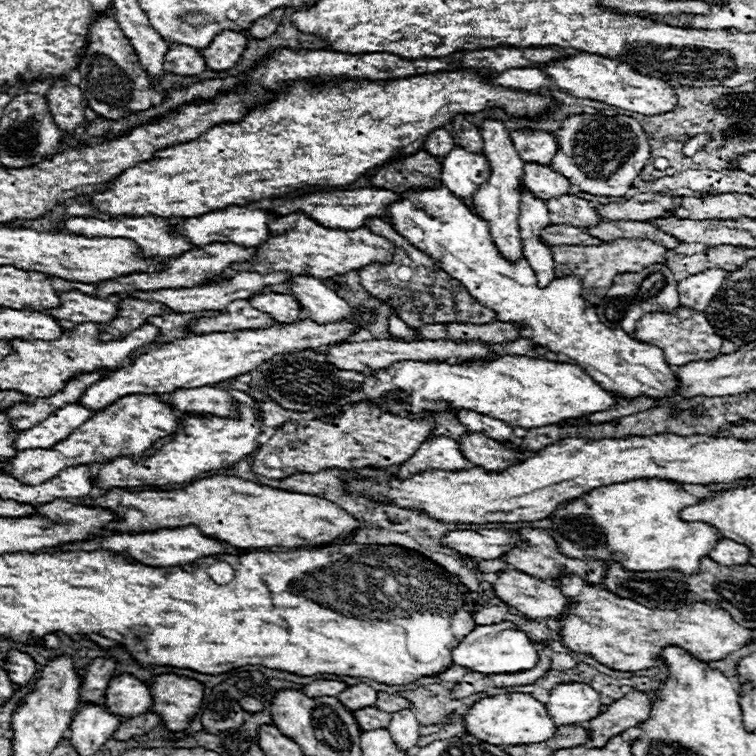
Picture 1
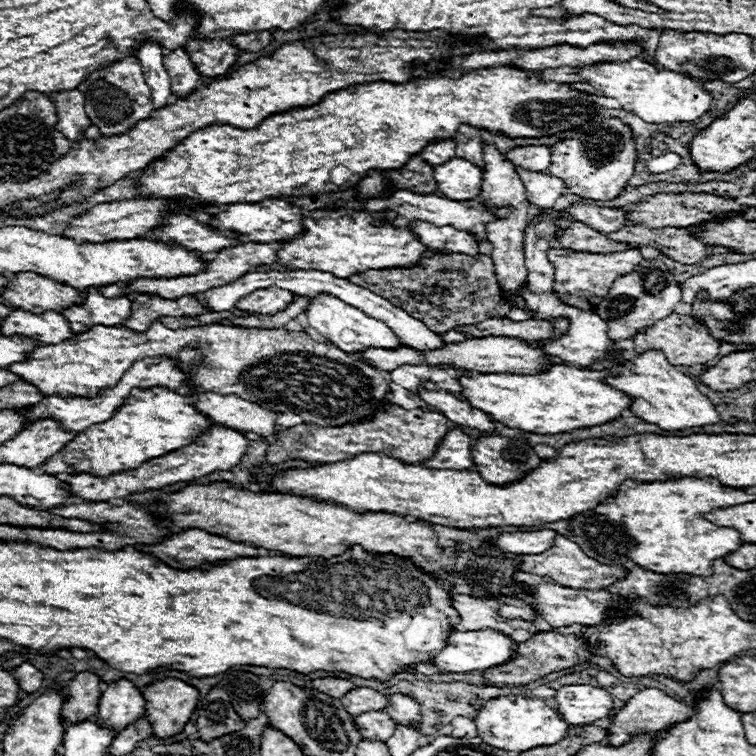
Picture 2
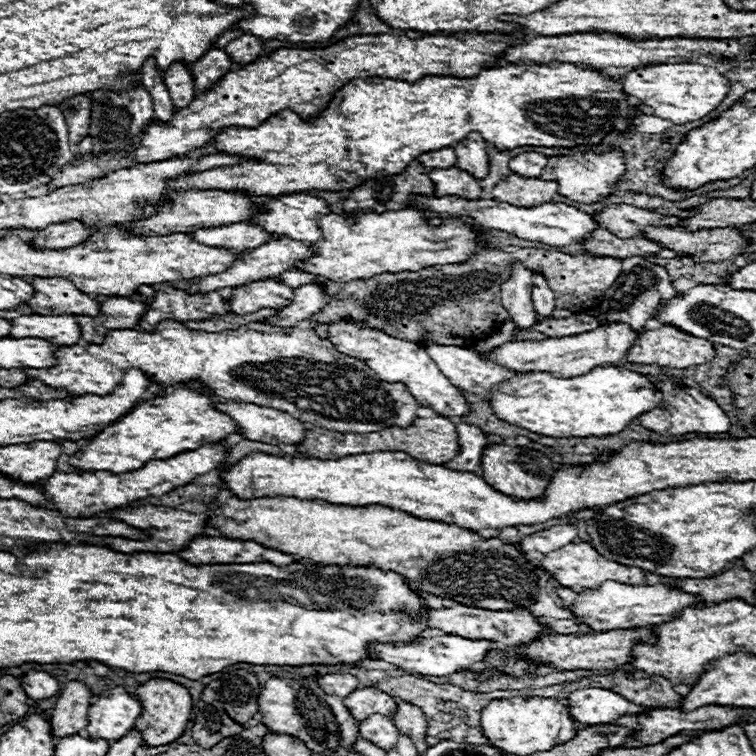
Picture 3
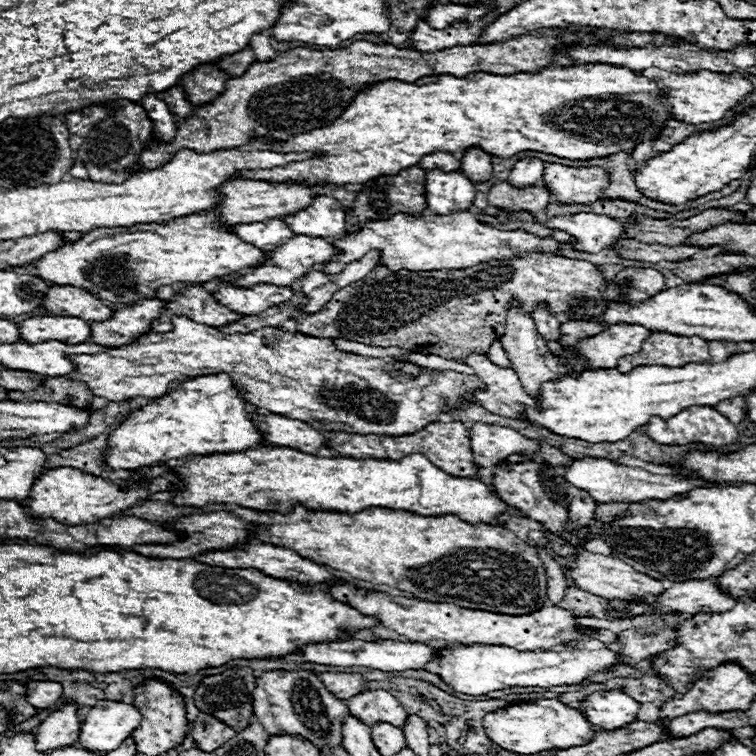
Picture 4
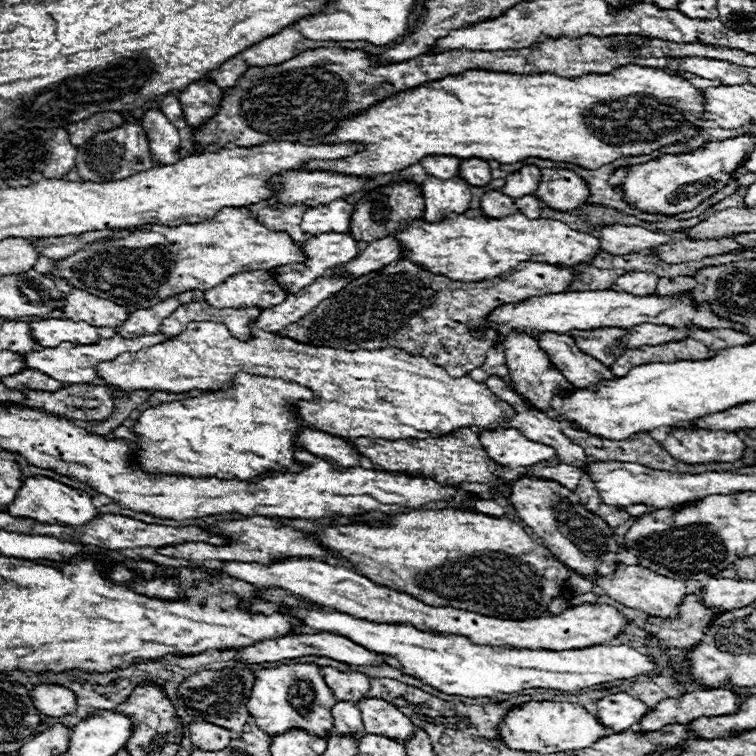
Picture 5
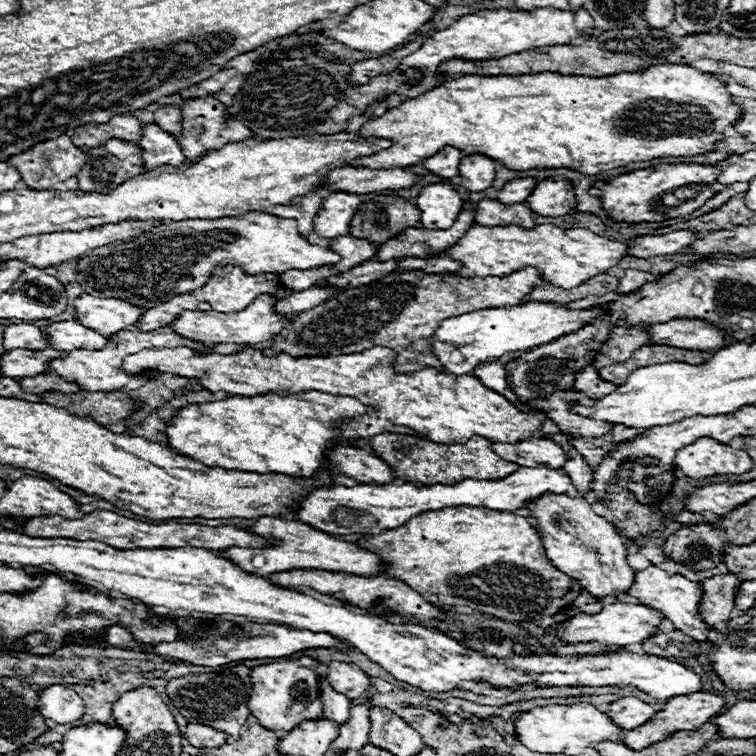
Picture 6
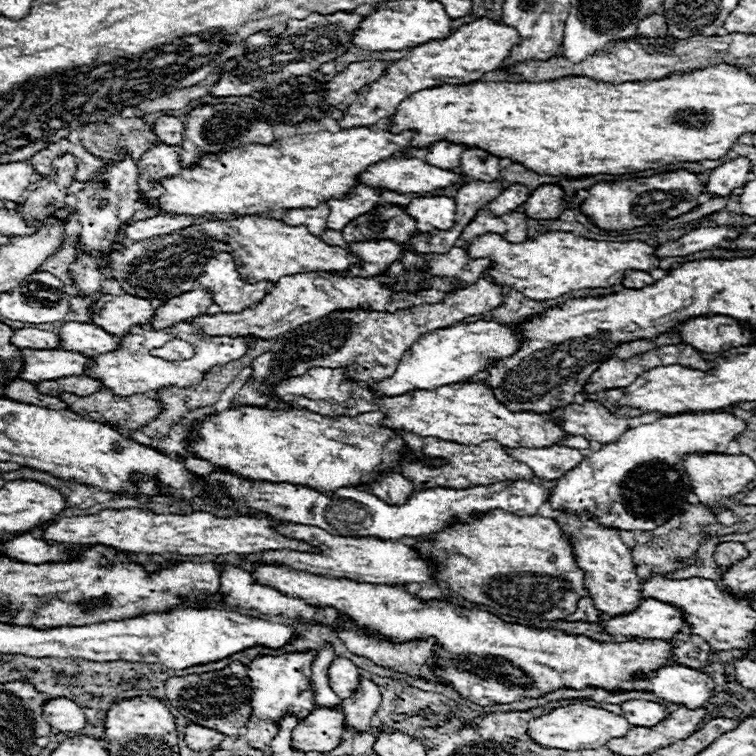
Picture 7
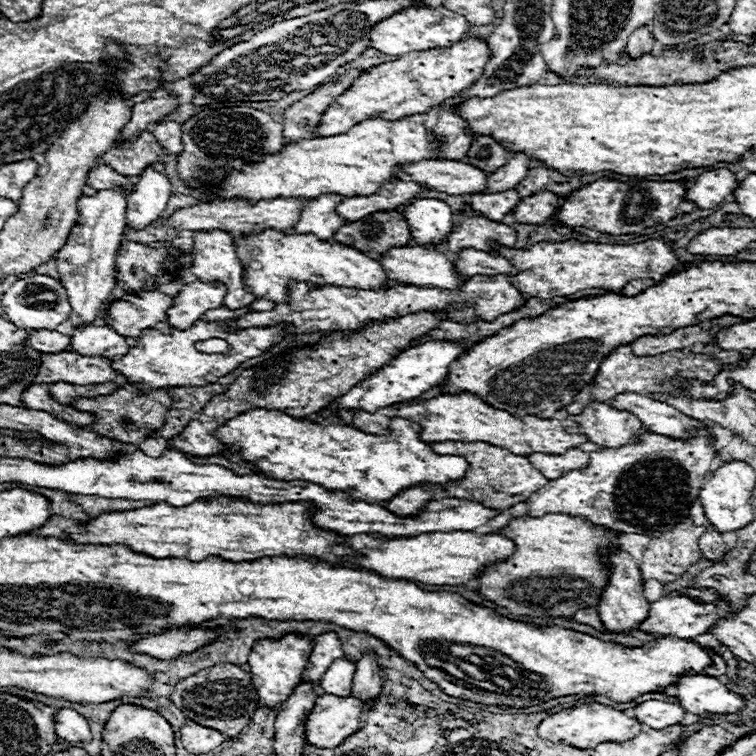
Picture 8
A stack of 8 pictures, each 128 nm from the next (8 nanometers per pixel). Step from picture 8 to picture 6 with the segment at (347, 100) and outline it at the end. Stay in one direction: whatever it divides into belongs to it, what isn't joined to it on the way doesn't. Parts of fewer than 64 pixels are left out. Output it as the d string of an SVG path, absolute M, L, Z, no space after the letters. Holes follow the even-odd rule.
M500 8L500 10L480 10L476 14L466 14L466 16L458 18L450 28L436 32L414 54L410 54L408 58L402 60L402 64L400 64L402 72L408 70L410 66L422 68L424 70L424 78L418 84L410 84L410 86L404 84L396 94L384 98L384 102L388 102L386 106L370 106L368 112L372 112L374 116L380 116L388 108L394 108L400 102L404 102L408 98L414 98L414 96L418 96L422 92L428 92L434 86L438 86L438 82L444 76L436 74L436 68L444 60L450 60L450 58L464 58L464 60L502 58L502 56L524 52L524 50L530 50L530 48L552 46L552 44L568 44L570 40L590 36L592 32L594 32L592 16L584 8L580 8L576 12L572 12L572 10L556 10L556 8L536 8L536 10L530 10L530 12Z

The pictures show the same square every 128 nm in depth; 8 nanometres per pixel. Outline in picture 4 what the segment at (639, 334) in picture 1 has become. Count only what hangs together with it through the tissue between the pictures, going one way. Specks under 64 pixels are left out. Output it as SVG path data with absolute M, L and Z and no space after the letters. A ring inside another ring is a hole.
M652 332L638 354L626 356L618 362L620 372L630 372L636 366L684 366L690 362L710 362L708 342L702 338L684 338L676 334Z

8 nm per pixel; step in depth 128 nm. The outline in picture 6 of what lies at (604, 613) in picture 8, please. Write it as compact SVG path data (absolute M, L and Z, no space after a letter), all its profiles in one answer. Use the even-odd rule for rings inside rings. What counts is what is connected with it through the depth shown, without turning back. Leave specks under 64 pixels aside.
M542 494L540 498L536 498L536 502L528 502L528 506L524 506L524 508L528 508L532 512L532 516L528 516L528 520L532 522L532 526L536 526L536 530L540 530L540 538L544 538L544 548L546 548L550 562L556 568L564 570L568 576L576 578L580 582L580 586L584 590L588 590L594 598L602 598L602 596L618 598L632 586L634 570L626 562L628 550L626 550L624 538L606 518L594 514L590 504L584 498L570 498L566 494Z

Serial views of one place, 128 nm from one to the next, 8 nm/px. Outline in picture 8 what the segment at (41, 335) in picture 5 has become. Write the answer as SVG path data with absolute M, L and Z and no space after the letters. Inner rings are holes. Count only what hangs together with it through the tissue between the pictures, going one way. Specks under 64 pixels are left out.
M82 326L74 328L70 348L78 354L104 354L104 358L122 356L130 350L124 336L108 326Z

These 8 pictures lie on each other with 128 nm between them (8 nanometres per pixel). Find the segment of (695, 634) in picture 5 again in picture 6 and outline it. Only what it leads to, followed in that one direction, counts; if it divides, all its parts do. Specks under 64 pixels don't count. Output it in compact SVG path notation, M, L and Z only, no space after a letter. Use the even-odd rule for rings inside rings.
M720 574L702 580L700 616L710 628L722 628L734 610L734 592L740 580L734 574Z

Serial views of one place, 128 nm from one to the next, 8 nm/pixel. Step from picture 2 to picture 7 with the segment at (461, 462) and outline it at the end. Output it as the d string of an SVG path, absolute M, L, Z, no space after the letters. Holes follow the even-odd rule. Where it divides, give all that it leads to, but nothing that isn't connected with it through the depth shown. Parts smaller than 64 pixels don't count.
M546 446L546 448L504 448L516 460L528 464L542 480L556 480L582 462L582 454L568 446Z

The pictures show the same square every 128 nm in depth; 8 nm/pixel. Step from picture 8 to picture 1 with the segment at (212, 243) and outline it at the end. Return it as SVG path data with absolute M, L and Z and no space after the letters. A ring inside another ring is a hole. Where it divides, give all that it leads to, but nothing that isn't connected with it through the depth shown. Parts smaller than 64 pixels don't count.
M268 292L268 294L258 294L250 300L250 304L268 314L270 318L276 318L276 322L294 322L302 316L302 310L298 306L298 302L288 296L288 294L274 294L274 292Z

